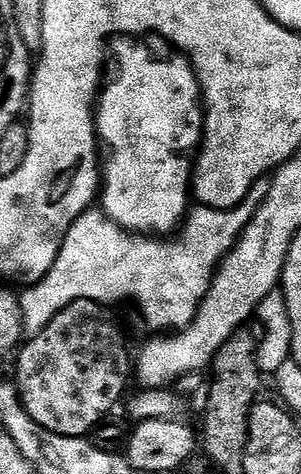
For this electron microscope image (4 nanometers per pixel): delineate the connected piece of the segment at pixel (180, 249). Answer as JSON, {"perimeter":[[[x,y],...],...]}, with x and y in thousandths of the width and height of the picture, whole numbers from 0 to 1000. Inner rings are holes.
{"perimeter":[[[874,376],[854,380],[837,392],[837,401],[817,411],[817,422],[807,430],[787,430],[777,439],[688,439],[681,435],[645,435],[618,449],[615,466],[601,481],[591,483],[575,502],[515,502],[505,498],[475,498],[468,494],[435,494],[419,483],[399,479],[385,468],[372,468],[352,456],[352,449],[336,443],[302,443],[282,447],[266,460],[252,460],[252,468],[226,485],[226,494],[206,513],[199,536],[186,544],[186,553],[173,561],[173,570],[159,570],[159,578],[126,599],[103,599],[83,610],[86,618],[70,618],[73,635],[73,688],[90,711],[120,709],[133,696],[146,696],[146,688],[159,688],[159,679],[173,679],[173,671],[186,671],[186,662],[199,662],[199,654],[213,654],[239,637],[256,633],[319,633],[336,635],[342,629],[349,639],[365,646],[382,646],[402,633],[435,633],[458,648],[465,665],[485,673],[485,684],[502,692],[502,703],[512,705],[575,705],[621,692],[631,681],[651,671],[658,648],[684,631],[684,622],[698,618],[698,603],[711,597],[711,578],[724,572],[728,557],[761,532],[777,525],[777,515],[804,500],[807,485],[824,477],[824,468],[837,468],[837,460],[850,451],[850,443],[864,443],[864,435],[877,426],[877,418],[890,418],[890,401],[897,399],[897,380]]]}

